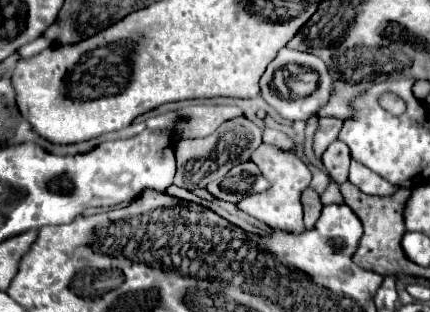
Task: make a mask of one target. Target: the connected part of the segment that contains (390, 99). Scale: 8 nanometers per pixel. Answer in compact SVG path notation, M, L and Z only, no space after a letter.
M385 93L379 99L379 104L393 115L401 115L406 111L405 102L393 93Z

